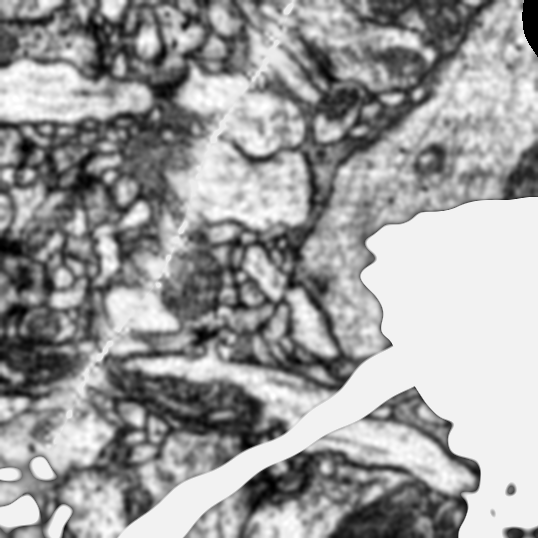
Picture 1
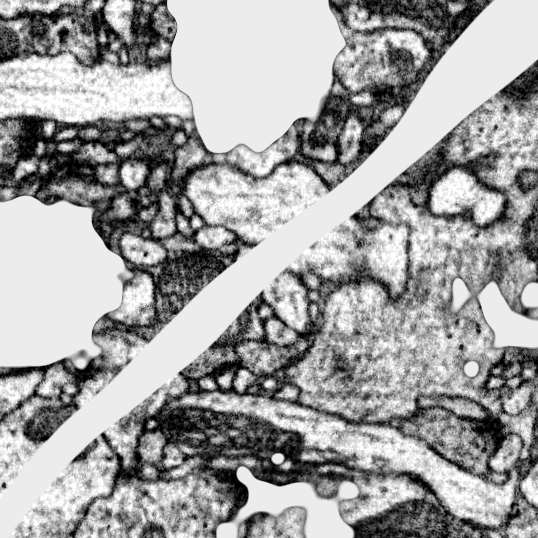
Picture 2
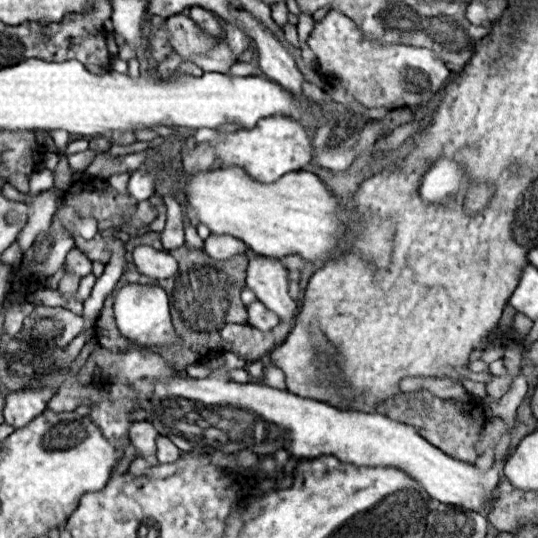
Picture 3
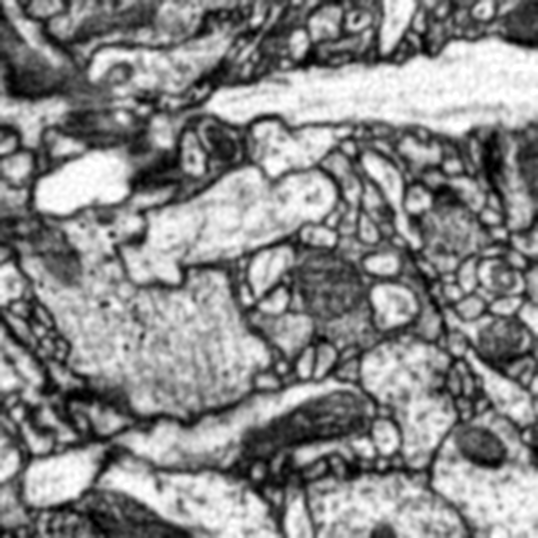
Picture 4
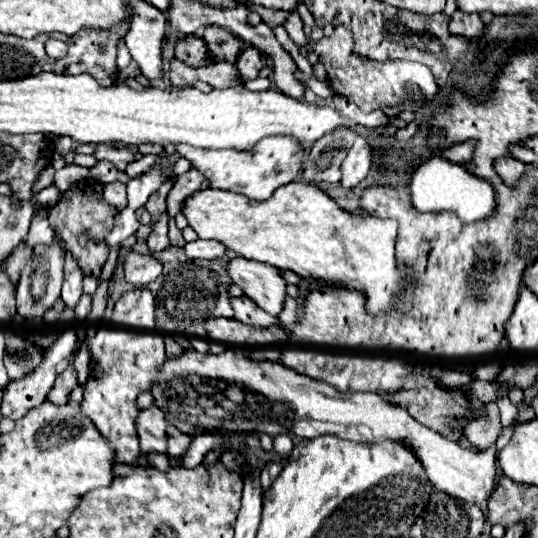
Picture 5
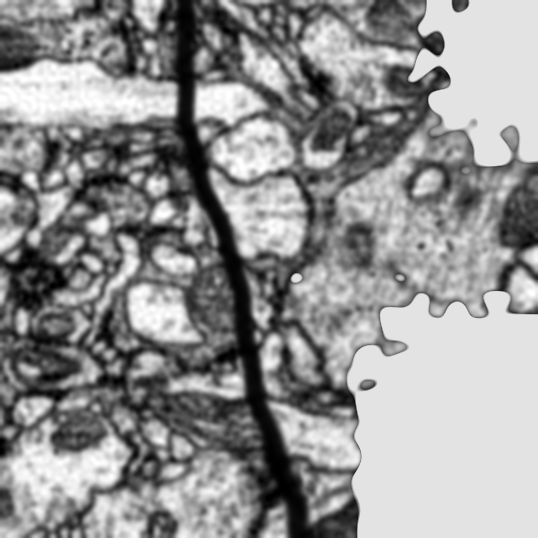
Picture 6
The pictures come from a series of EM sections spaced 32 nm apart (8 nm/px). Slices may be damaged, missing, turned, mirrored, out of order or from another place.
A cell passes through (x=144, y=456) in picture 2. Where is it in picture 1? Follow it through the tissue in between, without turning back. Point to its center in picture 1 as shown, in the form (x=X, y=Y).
(x=135, y=413)

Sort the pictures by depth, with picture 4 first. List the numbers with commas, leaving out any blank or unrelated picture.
4, 5, 2, 3, 6, 1

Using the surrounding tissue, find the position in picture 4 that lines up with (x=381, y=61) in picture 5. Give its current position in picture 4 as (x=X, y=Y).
(x=161, y=44)

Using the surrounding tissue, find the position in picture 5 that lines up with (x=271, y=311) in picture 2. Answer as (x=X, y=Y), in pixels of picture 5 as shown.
(x=240, y=293)

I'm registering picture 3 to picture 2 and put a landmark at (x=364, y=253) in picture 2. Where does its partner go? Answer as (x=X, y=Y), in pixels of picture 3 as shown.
(x=350, y=239)

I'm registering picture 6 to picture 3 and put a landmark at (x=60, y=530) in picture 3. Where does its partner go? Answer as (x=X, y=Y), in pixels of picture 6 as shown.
(x=71, y=528)

